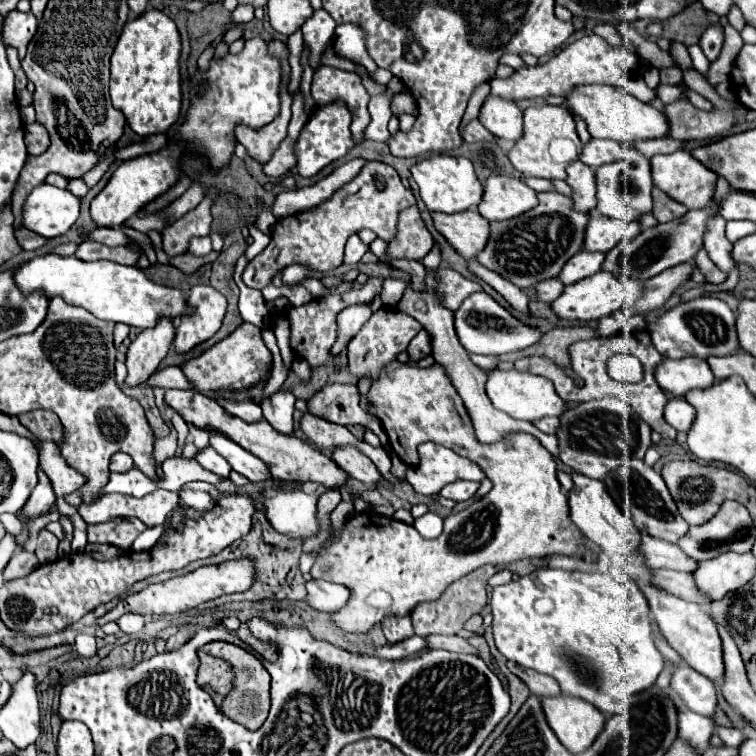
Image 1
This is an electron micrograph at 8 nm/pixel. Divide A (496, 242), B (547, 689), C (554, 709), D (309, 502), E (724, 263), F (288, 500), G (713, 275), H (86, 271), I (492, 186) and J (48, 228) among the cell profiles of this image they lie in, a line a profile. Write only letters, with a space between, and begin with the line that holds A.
A
B
C
D F
E
G
H
I
J

